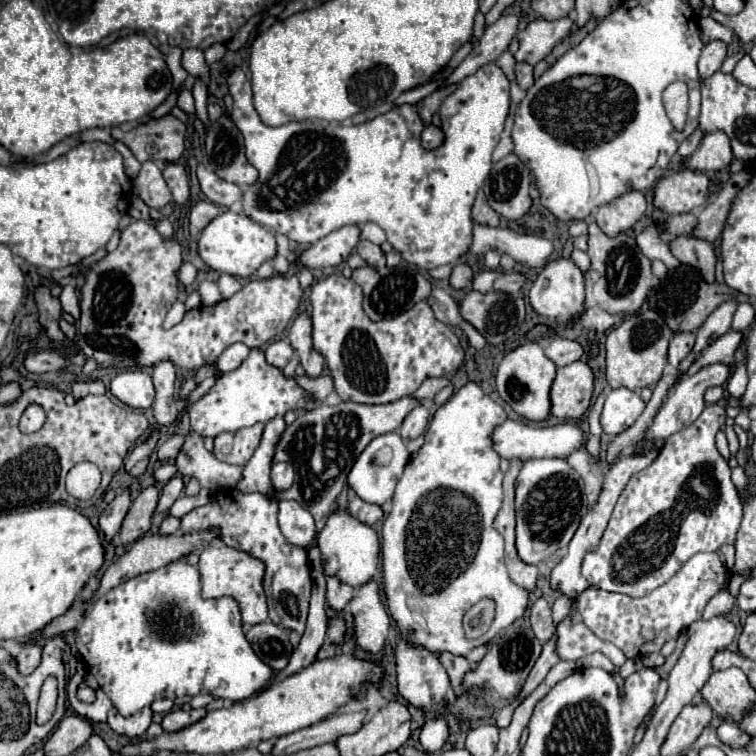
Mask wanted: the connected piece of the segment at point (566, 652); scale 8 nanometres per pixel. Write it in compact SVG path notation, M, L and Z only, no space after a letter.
M573 599L571 603L571 613L557 623L557 655L561 661L577 661L585 655L591 655L595 651L607 655L611 659L611 663L615 667L621 667L627 657L625 653L621 653L621 649L617 649L613 643L607 643L603 639L599 639L579 617L577 611L577 599Z

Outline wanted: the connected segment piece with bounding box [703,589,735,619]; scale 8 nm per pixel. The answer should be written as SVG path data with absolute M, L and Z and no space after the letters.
M721 589L719 593L715 593L711 597L711 601L707 603L705 607L705 613L703 613L703 619L709 619L709 617L715 617L717 613L729 613L731 607L733 607L733 595L727 591L727 589Z

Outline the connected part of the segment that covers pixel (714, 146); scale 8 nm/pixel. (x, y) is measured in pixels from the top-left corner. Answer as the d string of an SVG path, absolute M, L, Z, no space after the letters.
M721 131L717 133L707 133L689 159L689 169L691 171L721 171L723 167L729 167L733 161L729 137Z

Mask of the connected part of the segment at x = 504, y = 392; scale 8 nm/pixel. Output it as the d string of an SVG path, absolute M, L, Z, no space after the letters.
M527 341L501 355L501 371L495 371L495 387L501 399L521 417L529 421L543 421L549 415L549 389L555 377L553 361L543 353L543 345Z

